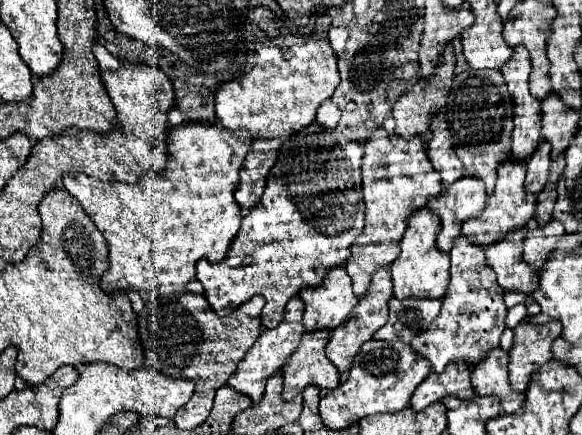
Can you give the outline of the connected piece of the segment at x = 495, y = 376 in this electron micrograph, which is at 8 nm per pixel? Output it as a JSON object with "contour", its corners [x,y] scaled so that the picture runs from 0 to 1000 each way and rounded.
{"contour":[[[861,795],[844,800],[833,814],[833,828],[813,841],[809,883],[816,901],[826,910],[840,910],[840,906],[857,910],[864,947],[881,952],[895,938],[902,910],[878,892],[875,864],[871,864],[871,837],[875,837],[871,809]]]}

